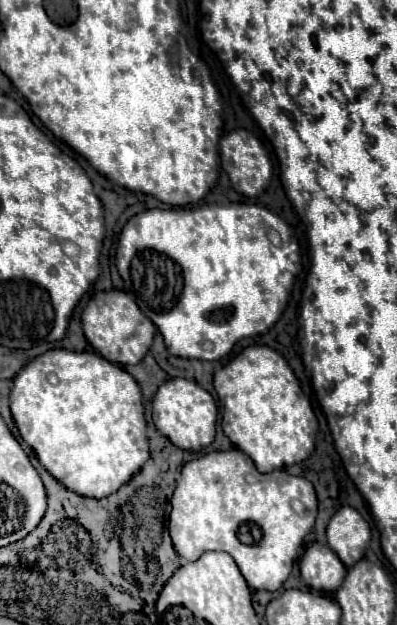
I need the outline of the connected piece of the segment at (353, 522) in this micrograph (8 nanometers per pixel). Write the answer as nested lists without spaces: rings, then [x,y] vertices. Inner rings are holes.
[[[341,507],[327,525],[327,543],[347,567],[363,557],[369,539],[369,525],[353,507]]]

